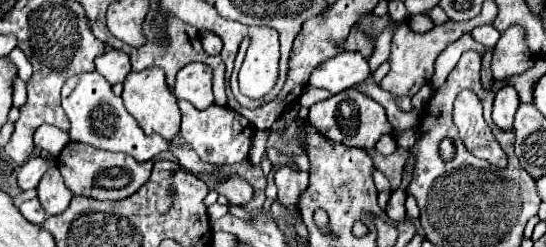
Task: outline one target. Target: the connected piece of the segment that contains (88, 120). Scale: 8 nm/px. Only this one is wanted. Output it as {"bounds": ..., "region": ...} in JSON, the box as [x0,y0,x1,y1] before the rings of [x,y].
{"bounds":[62,72,170,162],"region":[[[96,72],[80,74],[76,78],[70,78],[62,88],[62,108],[70,120],[70,138],[74,142],[84,142],[102,150],[112,152],[126,152],[132,158],[144,162],[152,160],[162,150],[170,148],[162,138],[146,136],[136,120],[124,110],[122,98],[114,96],[110,90],[110,84]]]}

